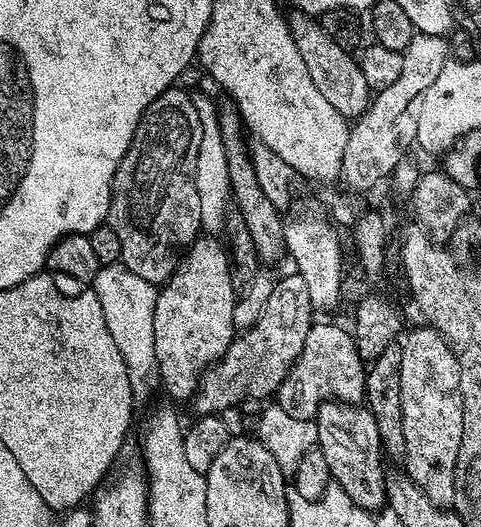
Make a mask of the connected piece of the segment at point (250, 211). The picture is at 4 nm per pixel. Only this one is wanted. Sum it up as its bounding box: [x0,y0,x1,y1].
[219,113,285,262]

